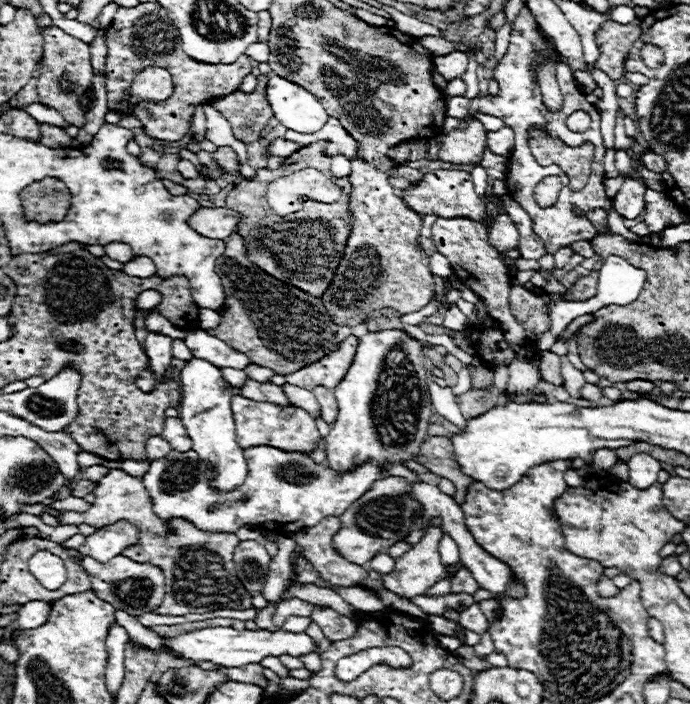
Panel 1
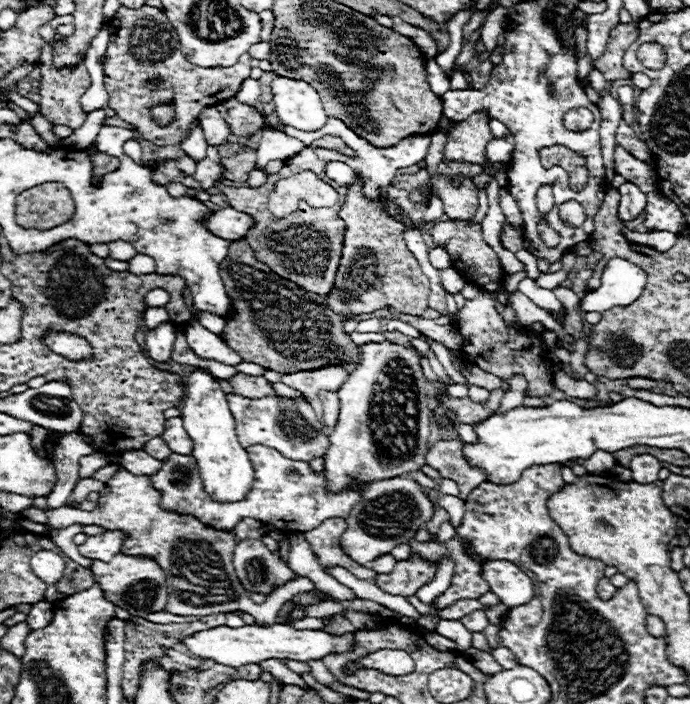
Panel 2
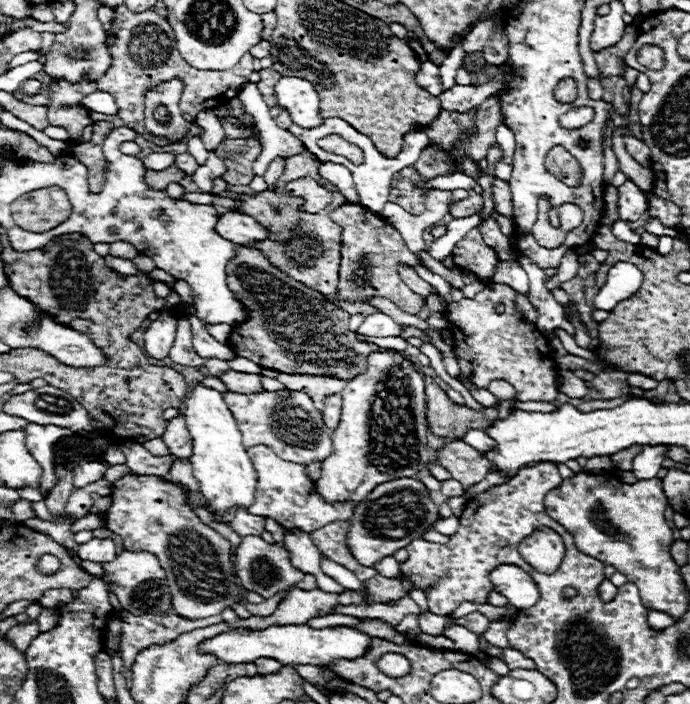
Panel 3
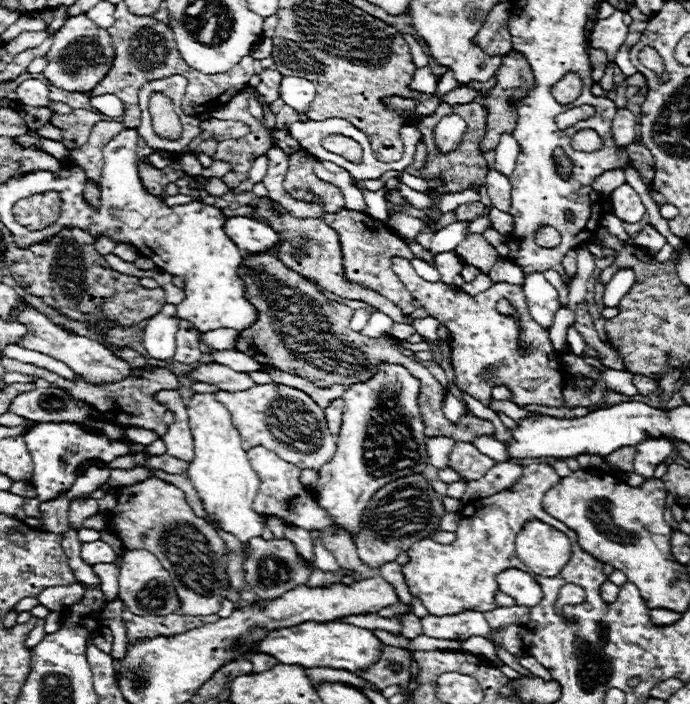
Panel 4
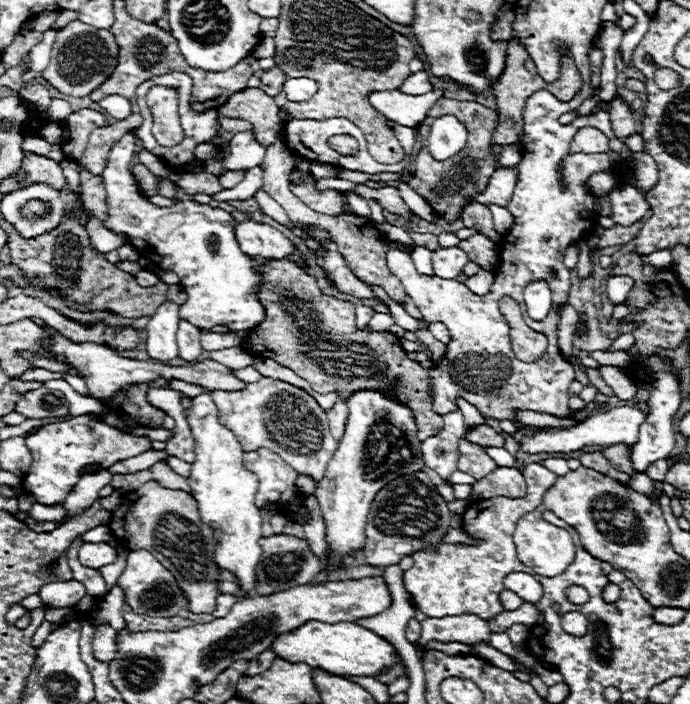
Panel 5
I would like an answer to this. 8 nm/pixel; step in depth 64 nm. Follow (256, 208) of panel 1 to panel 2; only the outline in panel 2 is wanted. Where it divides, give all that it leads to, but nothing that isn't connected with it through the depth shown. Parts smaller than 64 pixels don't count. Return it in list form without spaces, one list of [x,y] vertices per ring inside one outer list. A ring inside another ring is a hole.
[[[328,138],[316,140],[312,148],[308,146],[300,154],[288,158],[280,172],[266,174],[266,182],[258,188],[250,188],[250,186],[230,188],[230,186],[216,182],[216,186],[226,194],[228,204],[232,208],[244,210],[244,214],[252,214],[252,218],[256,218],[256,226],[252,230],[248,230],[248,238],[246,238],[252,252],[256,252],[256,260],[264,262],[272,272],[280,274],[280,278],[288,278],[288,280],[296,282],[300,288],[304,288],[308,292],[316,292],[320,296],[326,296],[332,290],[336,270],[338,270],[338,264],[340,264],[346,224],[338,218],[338,212],[340,212],[340,206],[344,204],[344,196],[340,196],[338,204],[332,206],[332,208],[312,208],[302,200],[300,210],[296,210],[288,218],[276,218],[268,210],[268,194],[272,192],[274,182],[280,180],[280,178],[292,176],[292,174],[302,172],[306,168],[322,170],[326,162],[316,158],[314,150],[316,148],[328,148],[328,146],[330,146]]]

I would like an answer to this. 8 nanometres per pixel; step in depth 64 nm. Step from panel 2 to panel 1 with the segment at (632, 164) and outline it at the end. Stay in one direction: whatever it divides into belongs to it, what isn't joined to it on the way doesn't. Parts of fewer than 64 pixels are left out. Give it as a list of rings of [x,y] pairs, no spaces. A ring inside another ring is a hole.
[[[618,150],[618,152],[616,152],[616,168],[618,168],[622,174],[630,176],[630,178],[640,178],[640,176],[632,170],[632,160],[628,158],[628,154],[626,154],[624,150]]]

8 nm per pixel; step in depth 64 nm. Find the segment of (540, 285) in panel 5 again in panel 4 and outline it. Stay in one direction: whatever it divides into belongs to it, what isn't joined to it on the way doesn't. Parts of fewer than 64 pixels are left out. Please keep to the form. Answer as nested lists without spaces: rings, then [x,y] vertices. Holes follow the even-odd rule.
[[[534,272],[526,278],[524,284],[526,304],[530,308],[530,316],[542,326],[550,328],[554,322],[554,314],[560,310],[560,300],[556,288],[544,278],[542,272]]]

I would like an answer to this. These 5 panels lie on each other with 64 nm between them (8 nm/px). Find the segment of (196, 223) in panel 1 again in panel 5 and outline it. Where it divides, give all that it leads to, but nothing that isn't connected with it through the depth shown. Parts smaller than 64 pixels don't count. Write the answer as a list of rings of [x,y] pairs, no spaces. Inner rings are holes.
[[[236,222],[234,234],[240,250],[252,258],[286,258],[294,250],[292,240],[284,232],[262,222]]]

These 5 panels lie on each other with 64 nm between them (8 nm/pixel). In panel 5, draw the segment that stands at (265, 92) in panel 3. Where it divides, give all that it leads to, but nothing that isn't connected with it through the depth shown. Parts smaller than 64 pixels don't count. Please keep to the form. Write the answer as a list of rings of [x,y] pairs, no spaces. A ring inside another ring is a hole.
[[[276,66],[266,70],[262,76],[260,76],[260,90],[264,90],[268,96],[278,96],[280,90],[282,90],[282,84],[284,84],[286,76],[282,74],[282,70],[278,70]]]

